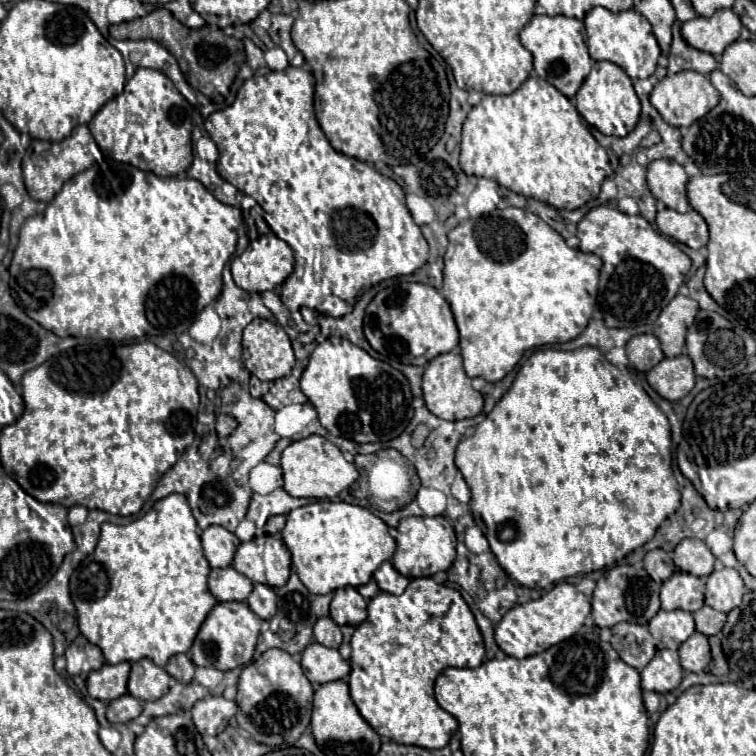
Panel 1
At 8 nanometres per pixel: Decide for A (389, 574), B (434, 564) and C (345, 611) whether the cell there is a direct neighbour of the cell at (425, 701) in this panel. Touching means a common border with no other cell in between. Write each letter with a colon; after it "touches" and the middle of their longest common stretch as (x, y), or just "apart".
A: touches (395, 593)
B: touches (421, 577)
C: touches (367, 614)

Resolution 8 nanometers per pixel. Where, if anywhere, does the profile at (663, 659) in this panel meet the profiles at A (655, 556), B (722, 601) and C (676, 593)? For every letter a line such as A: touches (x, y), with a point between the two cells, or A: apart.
A: apart
B: apart
C: apart

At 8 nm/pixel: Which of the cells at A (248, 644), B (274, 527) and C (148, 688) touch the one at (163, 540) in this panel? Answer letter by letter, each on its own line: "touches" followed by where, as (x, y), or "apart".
A: touches (200, 626)
B: apart
C: touches (148, 659)

